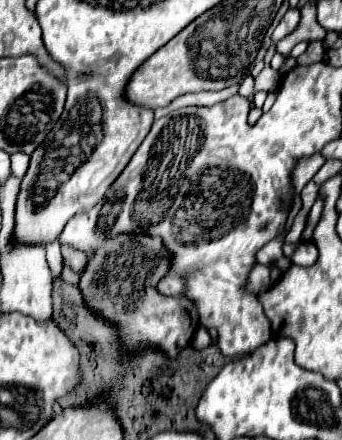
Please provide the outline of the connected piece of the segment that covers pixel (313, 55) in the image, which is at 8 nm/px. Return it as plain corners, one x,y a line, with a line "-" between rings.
310,41
306,53
302,57
298,57
298,63
302,65
312,65
316,61
322,61
324,59
324,47
322,47
322,41

